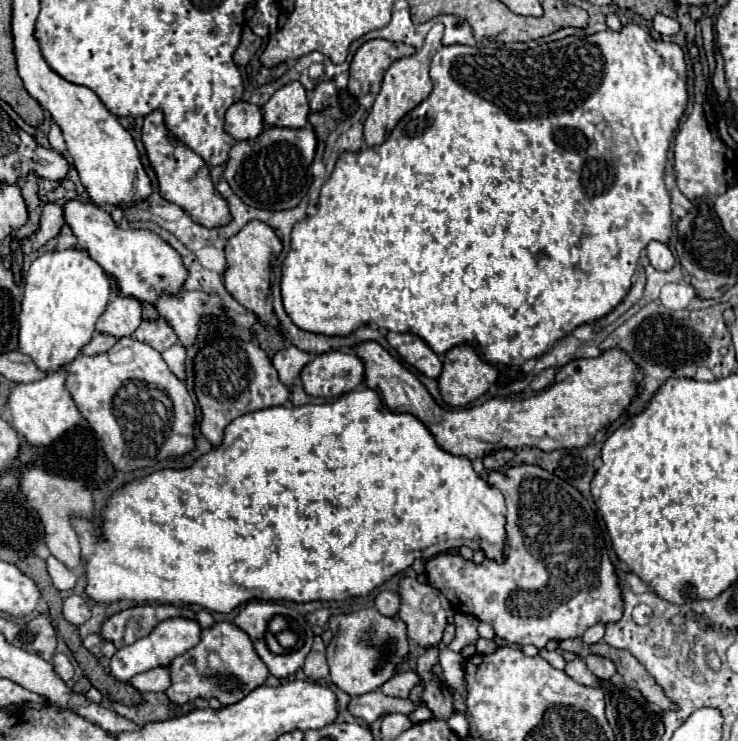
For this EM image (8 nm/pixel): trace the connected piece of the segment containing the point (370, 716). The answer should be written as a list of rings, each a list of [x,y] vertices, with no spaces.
[[[380,689],[360,697],[352,697],[348,703],[348,713],[366,721],[368,725],[372,725],[380,715],[386,715],[386,713],[408,715],[414,709],[416,705],[410,699],[390,699],[388,695],[382,695]]]

